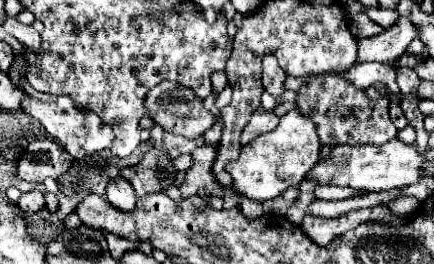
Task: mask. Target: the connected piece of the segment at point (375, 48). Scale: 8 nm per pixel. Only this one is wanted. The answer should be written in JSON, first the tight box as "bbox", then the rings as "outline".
{"bbox":[358,17,418,67],"outline":[[[400,17],[400,21],[394,27],[386,29],[384,33],[362,39],[358,49],[358,59],[360,63],[378,61],[396,67],[396,61],[400,59],[400,55],[406,51],[408,43],[414,37],[418,37],[416,27],[408,21],[408,17]]]}

